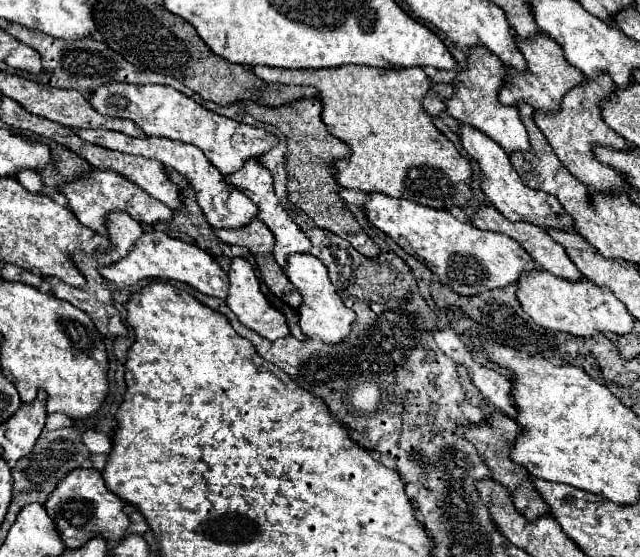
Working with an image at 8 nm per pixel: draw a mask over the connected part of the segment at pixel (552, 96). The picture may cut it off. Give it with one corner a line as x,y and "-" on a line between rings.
539,32
539,34
535,34
535,36
527,38
527,40
517,40
517,46
519,46
521,54
525,56
527,72
517,72
515,68
505,66
507,68
507,78
505,78
505,84
499,90
499,100
505,106
515,106
519,100
523,100
523,102
531,104
537,110
545,110
545,112
559,110
563,94
567,90
571,90
573,86
581,84
581,80
585,76
581,74
581,70
573,68
565,60
561,46
557,42
553,42
553,38
549,38
547,34

